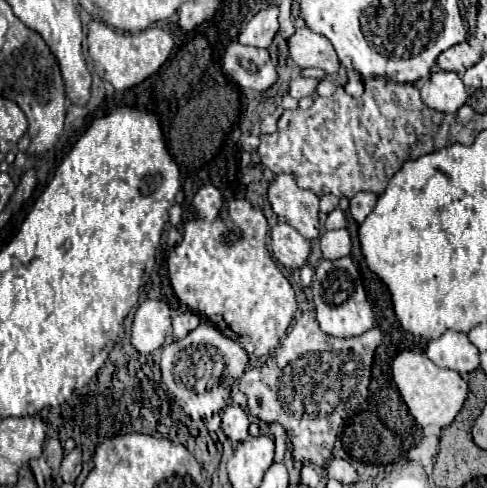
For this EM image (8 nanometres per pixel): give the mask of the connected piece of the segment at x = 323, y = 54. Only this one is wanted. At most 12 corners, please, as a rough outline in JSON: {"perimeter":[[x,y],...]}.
{"perimeter":[[308,27],[288,39],[300,69],[338,71],[332,43]]}

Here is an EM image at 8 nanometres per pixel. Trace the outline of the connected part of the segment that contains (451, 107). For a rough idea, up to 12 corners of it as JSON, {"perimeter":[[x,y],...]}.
{"perimeter":[[436,71],[422,87],[422,101],[454,113],[468,99],[462,79]]}

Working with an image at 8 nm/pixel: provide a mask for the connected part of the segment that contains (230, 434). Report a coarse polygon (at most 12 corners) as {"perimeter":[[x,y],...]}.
{"perimeter":[[236,403],[221,413],[221,430],[232,443],[248,439],[248,415]]}

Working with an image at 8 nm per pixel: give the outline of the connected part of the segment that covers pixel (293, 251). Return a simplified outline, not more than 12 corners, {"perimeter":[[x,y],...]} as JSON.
{"perimeter":[[286,221],[270,231],[276,261],[300,269],[310,243]]}

